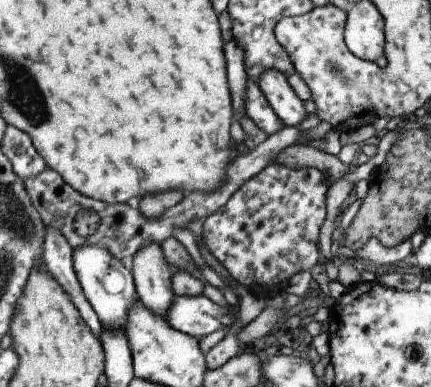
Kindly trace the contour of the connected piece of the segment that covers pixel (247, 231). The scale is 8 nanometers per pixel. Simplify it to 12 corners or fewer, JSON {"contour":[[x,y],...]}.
{"contour":[[270,163],[203,221],[268,299],[320,268],[330,183]]}

